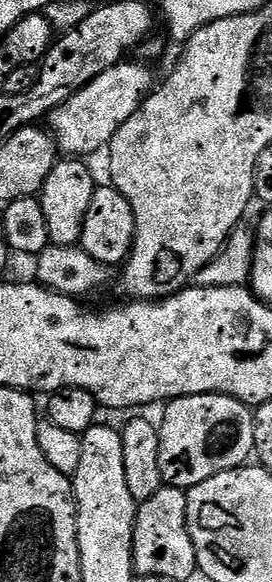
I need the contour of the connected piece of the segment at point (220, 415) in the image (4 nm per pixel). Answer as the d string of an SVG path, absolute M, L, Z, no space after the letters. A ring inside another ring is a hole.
M191 395L171 400L163 411L164 420L158 423L158 469L162 469L167 486L187 489L202 485L202 481L237 470L253 458L256 417L249 404L229 395Z

